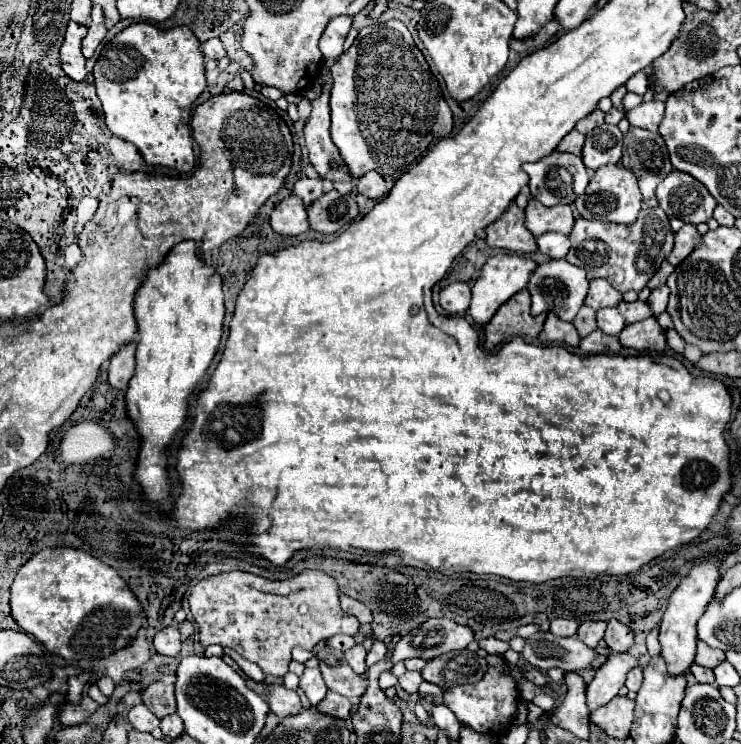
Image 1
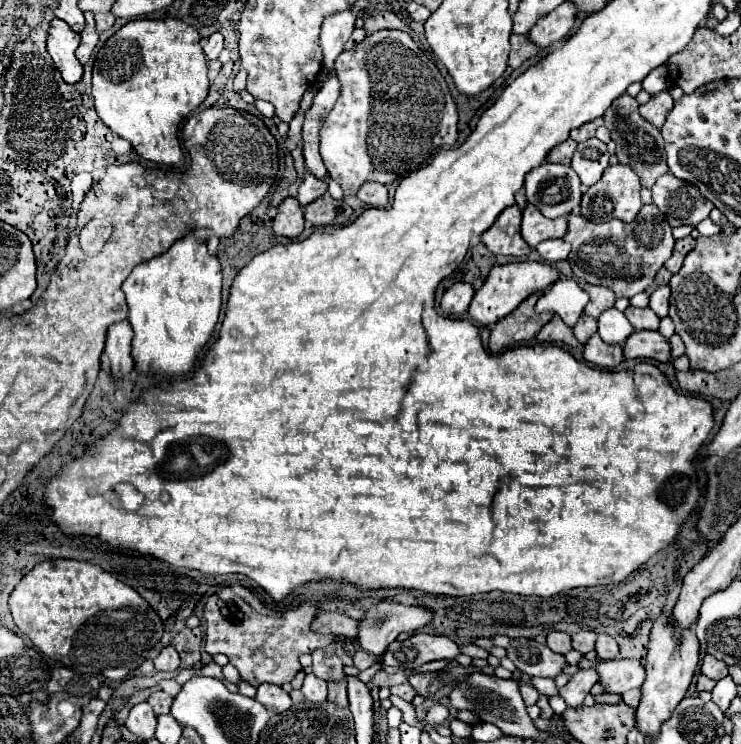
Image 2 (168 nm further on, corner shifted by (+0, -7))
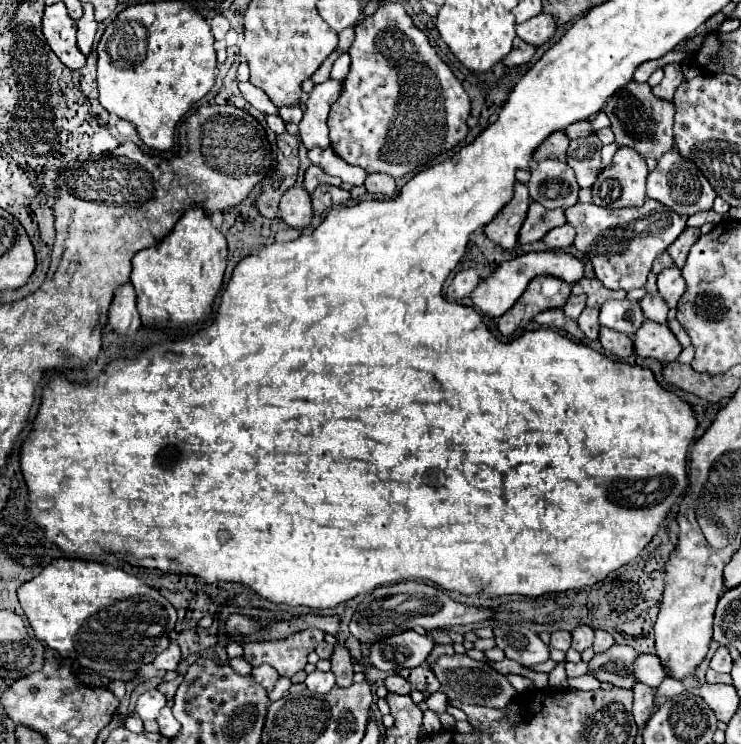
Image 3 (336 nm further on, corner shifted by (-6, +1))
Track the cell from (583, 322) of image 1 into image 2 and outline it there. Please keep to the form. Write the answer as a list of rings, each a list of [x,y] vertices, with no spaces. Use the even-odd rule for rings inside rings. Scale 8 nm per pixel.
[[[582,315],[580,321],[574,325],[574,337],[580,341],[580,343],[586,343],[590,335],[596,333],[596,319],[588,317],[588,315]]]

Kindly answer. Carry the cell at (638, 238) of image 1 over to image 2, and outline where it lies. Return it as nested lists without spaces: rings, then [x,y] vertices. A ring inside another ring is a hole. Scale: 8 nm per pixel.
[[[644,205],[634,223],[622,223],[612,219],[604,225],[586,221],[582,215],[568,217],[568,233],[564,241],[570,241],[572,251],[568,263],[574,275],[592,285],[604,285],[616,293],[616,297],[634,297],[646,291],[674,251],[672,227],[656,205]]]

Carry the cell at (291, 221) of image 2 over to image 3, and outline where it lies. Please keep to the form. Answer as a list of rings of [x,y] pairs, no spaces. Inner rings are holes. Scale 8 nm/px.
[[[300,185],[290,187],[280,199],[280,219],[292,229],[306,229],[312,219],[310,193],[306,193],[306,189],[302,189]]]

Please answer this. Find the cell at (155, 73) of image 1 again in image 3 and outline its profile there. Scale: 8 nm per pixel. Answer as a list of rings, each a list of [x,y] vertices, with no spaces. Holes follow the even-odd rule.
[[[186,1],[136,3],[106,27],[96,51],[102,107],[134,123],[148,147],[170,149],[178,121],[214,85],[216,51],[210,25]]]

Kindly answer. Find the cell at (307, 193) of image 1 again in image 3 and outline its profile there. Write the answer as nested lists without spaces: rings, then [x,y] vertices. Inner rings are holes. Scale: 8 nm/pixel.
[[[310,165],[308,167],[308,171],[306,171],[306,179],[304,179],[304,189],[308,191],[308,193],[312,193],[318,185],[322,185],[322,183],[326,183],[326,185],[340,185],[342,181],[338,179],[338,177],[332,177],[332,175],[328,175],[322,167],[316,167],[316,165]]]

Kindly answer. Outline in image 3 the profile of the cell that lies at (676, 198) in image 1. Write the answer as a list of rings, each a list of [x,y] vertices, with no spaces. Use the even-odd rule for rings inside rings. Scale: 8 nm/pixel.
[[[674,147],[670,149],[670,153],[664,153],[656,161],[654,171],[648,173],[646,189],[648,189],[650,199],[660,201],[668,209],[672,209],[672,211],[676,211],[680,215],[688,215],[688,217],[698,213],[698,211],[712,209],[714,199],[716,199],[716,191],[712,189],[708,179],[700,173],[700,169],[692,161],[686,161]]]

